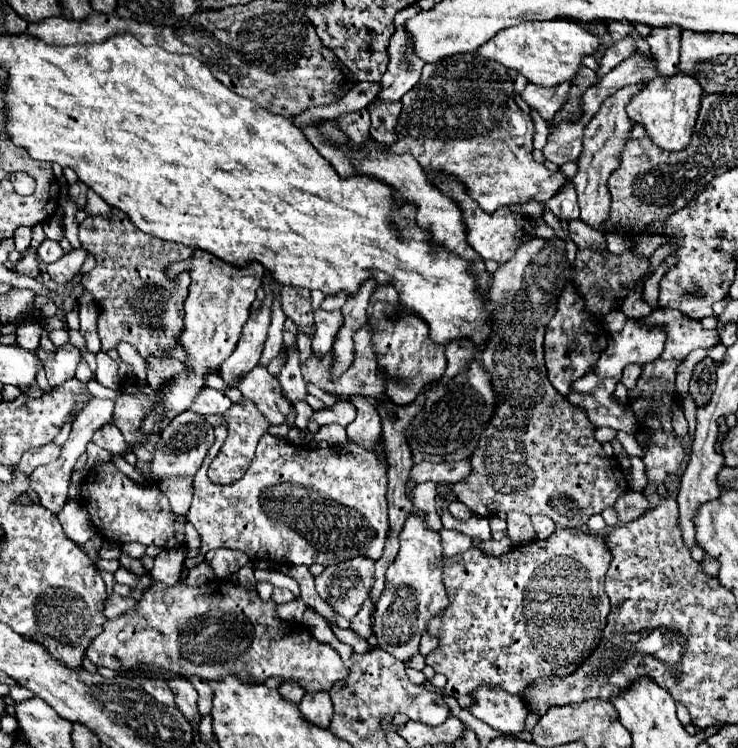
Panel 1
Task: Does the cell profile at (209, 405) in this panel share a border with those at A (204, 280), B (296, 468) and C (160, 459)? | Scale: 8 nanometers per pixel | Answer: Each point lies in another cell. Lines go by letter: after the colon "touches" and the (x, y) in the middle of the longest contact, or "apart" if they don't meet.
A: touches (196, 397)
B: apart
C: touches (196, 412)

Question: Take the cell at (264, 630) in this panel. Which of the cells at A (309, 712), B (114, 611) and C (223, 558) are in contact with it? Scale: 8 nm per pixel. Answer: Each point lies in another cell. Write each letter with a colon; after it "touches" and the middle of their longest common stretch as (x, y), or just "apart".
A: touches (318, 691)
B: touches (125, 612)
C: touches (223, 578)

